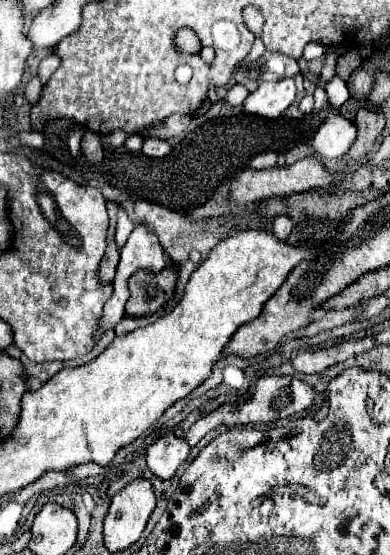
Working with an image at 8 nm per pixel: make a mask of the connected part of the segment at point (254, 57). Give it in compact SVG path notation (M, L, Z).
M260 39L254 41L252 51L234 71L232 79L238 85L244 85L248 91L256 91L262 81L280 81L300 73L296 59L268 51Z

